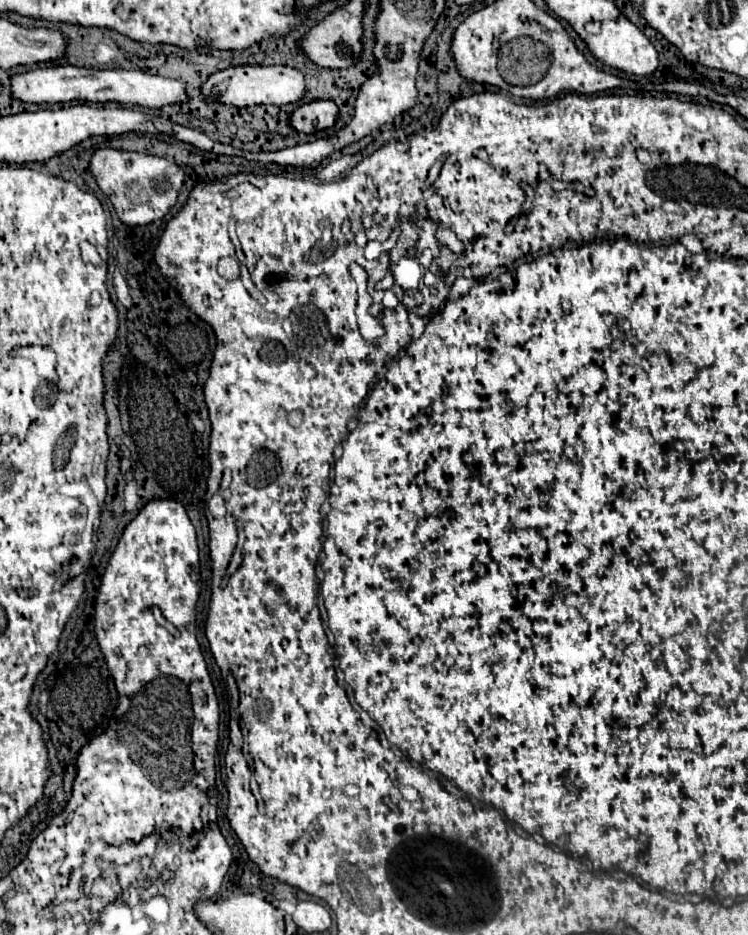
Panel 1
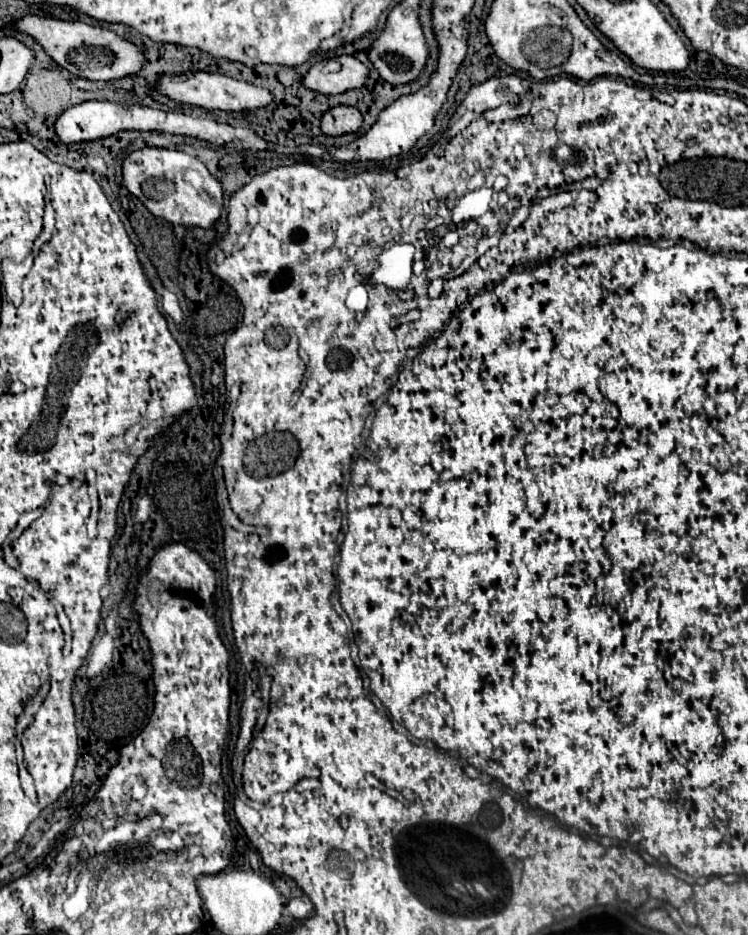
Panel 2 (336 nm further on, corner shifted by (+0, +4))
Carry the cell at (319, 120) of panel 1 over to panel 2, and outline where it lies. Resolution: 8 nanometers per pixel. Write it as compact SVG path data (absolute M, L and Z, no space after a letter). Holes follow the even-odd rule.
M339 105L331 111L327 111L321 119L321 129L325 135L345 135L345 133L355 133L363 125L363 115L355 107L345 107Z

